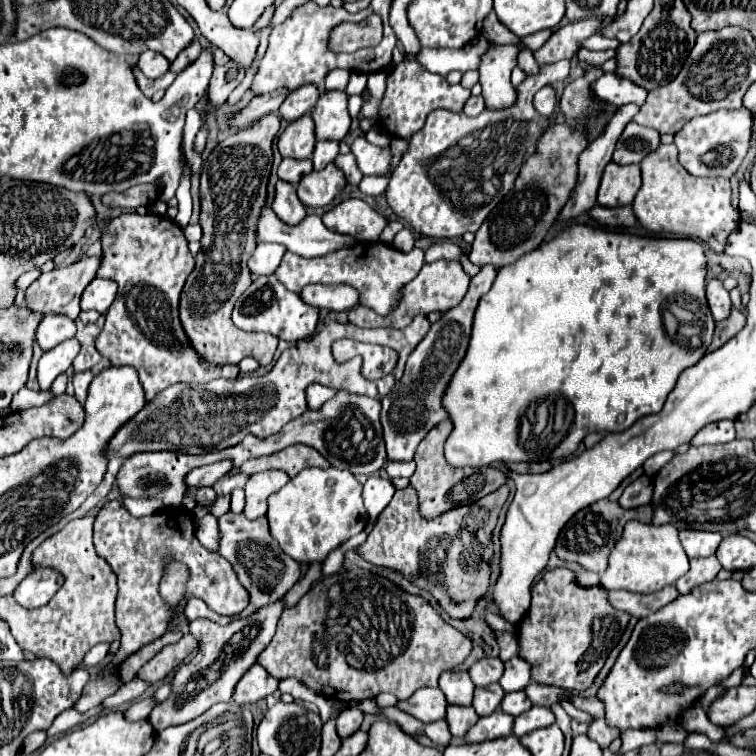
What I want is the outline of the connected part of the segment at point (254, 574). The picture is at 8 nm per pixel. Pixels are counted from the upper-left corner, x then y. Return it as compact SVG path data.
M226 513L220 519L220 555L226 557L232 567L236 569L240 583L250 591L250 603L248 607L240 613L240 617L248 617L260 607L280 599L282 595L288 593L288 589L298 581L300 577L300 565L292 561L278 545L272 541L268 533L268 521L266 517L258 519L246 519L246 515L234 515Z

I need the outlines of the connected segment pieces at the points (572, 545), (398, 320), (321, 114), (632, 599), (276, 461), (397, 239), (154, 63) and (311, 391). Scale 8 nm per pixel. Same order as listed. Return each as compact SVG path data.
M600 499L600 501L592 503L590 507L578 511L572 517L572 525L570 525L570 521L566 523L566 527L562 529L562 533L560 533L558 541L556 541L554 551L556 551L556 555L560 559L574 561L574 563L582 565L584 569L602 575L606 571L606 567L608 567L608 555L610 555L612 547L616 545L616 541L620 539L626 521L630 521L630 519L644 521L646 513L642 513L642 509L622 509L616 501Z
M434 261L434 263L424 263L420 273L404 287L406 295L404 299L400 301L398 309L394 309L394 313L390 313L388 317L378 317L378 313L374 313L372 309L368 307L354 307L350 313L348 313L348 319L350 323L358 325L358 327L364 327L364 329L376 329L376 327L392 327L392 329L404 329L412 323L412 319L416 315L428 315L430 311L448 311L452 307L456 307L462 297L466 295L468 291L468 285L470 285L470 275L464 273L462 265L458 261Z
M326 91L312 109L316 139L342 141L350 129L350 113L346 109L348 95L344 91Z
M664 587L656 593L648 593L648 595L638 595L638 593L628 593L624 589L610 589L608 591L608 601L612 601L612 605L620 611L630 613L636 619L648 617L650 613L656 613L658 609L662 609L664 605L672 603L680 593L676 591L676 587Z
M290 445L288 449L268 455L268 457L258 457L258 459L248 459L244 465L234 467L228 471L228 475L252 475L252 473L260 473L266 469L280 469L286 471L290 477L296 477L302 469L306 467L330 467L330 463L312 447L306 445Z
M404 227L395 235L392 245L401 251L408 252L413 249L414 242L415 238L413 231Z
M144 51L144 53L140 55L138 67L142 69L142 73L144 73L148 79L158 79L158 77L162 77L162 75L170 69L170 61L168 61L166 57L162 57L160 53Z
M318 383L308 386L305 390L308 407L310 409L319 409L328 399L334 396L334 393L334 389Z

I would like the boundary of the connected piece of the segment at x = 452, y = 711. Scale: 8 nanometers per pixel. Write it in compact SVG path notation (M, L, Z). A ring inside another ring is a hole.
M448 705L448 713L446 713L446 721L450 727L450 733L454 735L454 739L462 739L468 729L472 729L472 725L476 725L480 717L474 713L472 707L460 707L460 705Z

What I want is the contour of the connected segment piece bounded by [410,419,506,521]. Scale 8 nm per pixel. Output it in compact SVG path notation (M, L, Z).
M448 419L440 421L440 425L436 425L418 445L414 461L416 461L416 471L410 477L410 485L418 491L418 501L420 501L420 513L424 519L432 521L436 517L440 517L440 513L446 513L454 507L460 505L470 505L478 499L482 499L484 495L496 491L500 485L506 483L506 477L502 471L494 469L494 467L450 467L444 459L444 441L448 437L448 433L452 431L452 423Z

